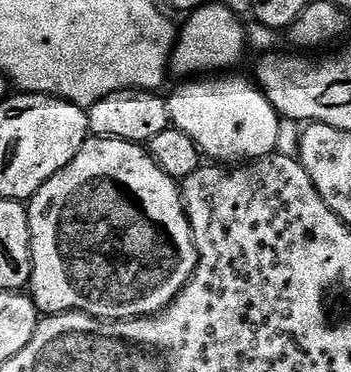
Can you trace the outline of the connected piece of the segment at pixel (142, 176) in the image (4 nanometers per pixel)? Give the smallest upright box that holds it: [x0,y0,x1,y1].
[27,138,199,320]

